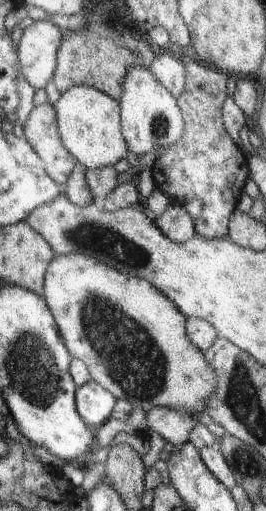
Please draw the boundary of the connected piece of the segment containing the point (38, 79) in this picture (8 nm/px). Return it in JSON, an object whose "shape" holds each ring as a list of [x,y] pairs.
{"shape":[[[33,20],[17,44],[20,72],[33,89],[53,83],[62,31],[49,21]]]}

